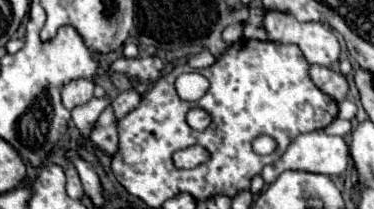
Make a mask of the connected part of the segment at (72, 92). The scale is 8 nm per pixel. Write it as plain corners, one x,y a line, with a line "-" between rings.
75,79
69,85
63,87
63,105
71,111
77,105
85,105
89,99
93,99
93,81
89,79

